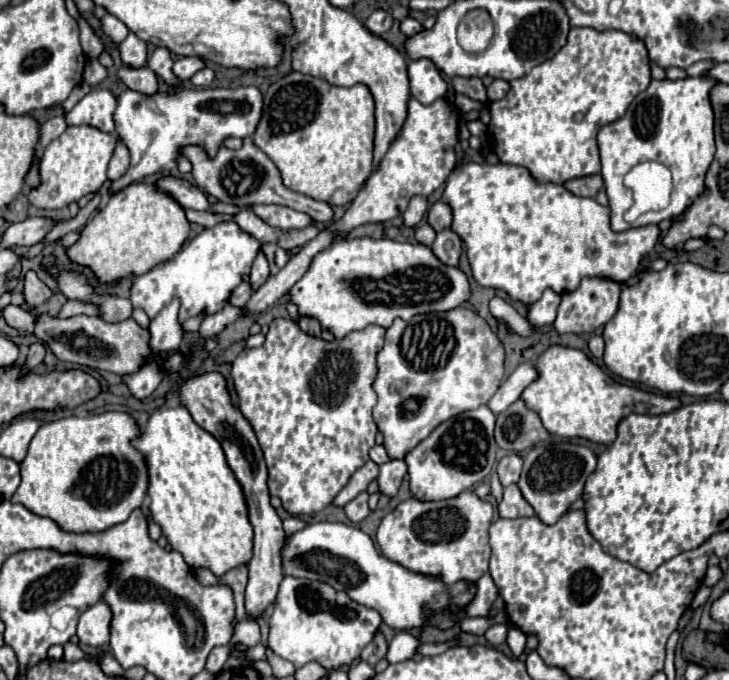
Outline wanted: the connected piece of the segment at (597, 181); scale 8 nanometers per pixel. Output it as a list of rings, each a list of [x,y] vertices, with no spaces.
[[[590,175],[590,177],[580,177],[580,179],[570,179],[564,183],[568,191],[580,197],[596,197],[596,193],[602,189],[604,181],[602,175]]]

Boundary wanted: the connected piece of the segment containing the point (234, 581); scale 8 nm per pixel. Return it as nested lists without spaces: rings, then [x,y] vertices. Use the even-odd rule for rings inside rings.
[[[244,565],[230,569],[226,575],[222,575],[218,579],[218,583],[228,583],[228,587],[232,587],[232,591],[236,593],[236,619],[246,619],[246,615],[244,615],[246,581],[248,581],[248,569]]]

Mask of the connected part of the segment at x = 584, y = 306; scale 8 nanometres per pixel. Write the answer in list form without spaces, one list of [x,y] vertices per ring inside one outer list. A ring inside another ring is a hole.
[[[582,279],[580,287],[568,295],[562,295],[562,303],[558,307],[558,317],[554,321],[554,327],[558,333],[592,333],[594,329],[602,327],[616,315],[616,307],[620,303],[620,291],[624,289],[624,283],[612,283],[612,279]]]

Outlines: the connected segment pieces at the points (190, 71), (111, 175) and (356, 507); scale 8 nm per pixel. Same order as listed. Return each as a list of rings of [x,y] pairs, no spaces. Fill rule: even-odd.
[[[182,57],[174,63],[174,73],[180,79],[190,79],[196,71],[200,71],[204,67],[206,67],[206,63],[200,57]]]
[[[118,139],[114,155],[112,155],[110,165],[108,165],[108,179],[114,181],[114,179],[122,177],[128,171],[128,163],[130,163],[130,159],[128,159],[128,147],[124,147],[124,143],[120,143],[120,139]]]
[[[364,491],[364,493],[360,493],[356,499],[352,499],[352,501],[344,507],[344,511],[346,511],[346,515],[348,515],[350,521],[354,521],[354,523],[362,521],[362,519],[370,513],[370,507],[368,507],[368,493]]]

